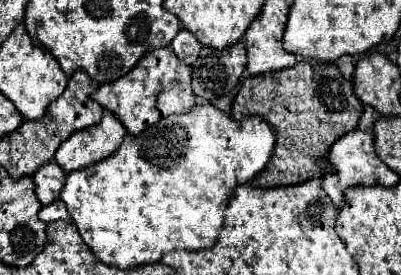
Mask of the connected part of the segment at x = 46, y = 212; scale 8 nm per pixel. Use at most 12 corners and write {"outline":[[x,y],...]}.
{"outline":[[63,200],[41,208],[43,222],[71,220]]}

